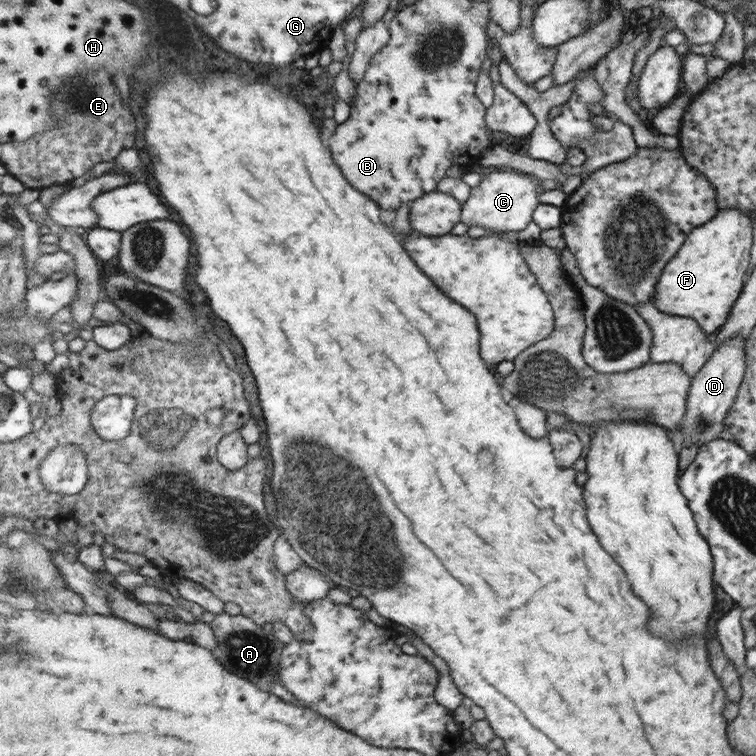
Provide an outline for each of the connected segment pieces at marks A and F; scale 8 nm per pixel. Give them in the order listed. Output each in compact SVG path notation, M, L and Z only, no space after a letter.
M226 612L216 615L211 626L219 641L219 648L215 655L229 672L238 674L262 688L266 688L271 683L282 685L280 664L286 644L281 642L272 631L265 630L252 618L243 614L231 616Z
M719 210L711 221L691 230L687 246L667 262L663 278L659 278L659 298L651 304L665 314L695 319L700 329L708 333L717 330L730 314L735 298L743 286L743 274L750 264L751 220L741 210Z

